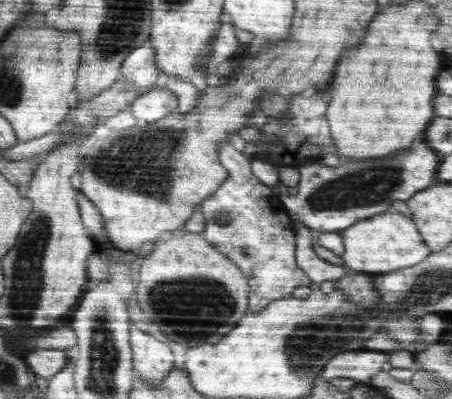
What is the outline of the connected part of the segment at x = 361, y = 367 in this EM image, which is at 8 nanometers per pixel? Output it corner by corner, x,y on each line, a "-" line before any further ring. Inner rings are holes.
367,349
343,352
327,362
327,369
323,369
321,379
329,381
334,378
346,378
357,383
369,383
381,371
381,365
390,356
381,351

